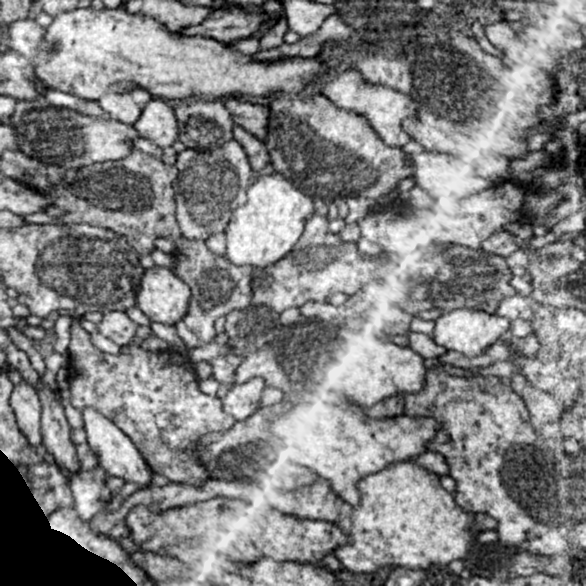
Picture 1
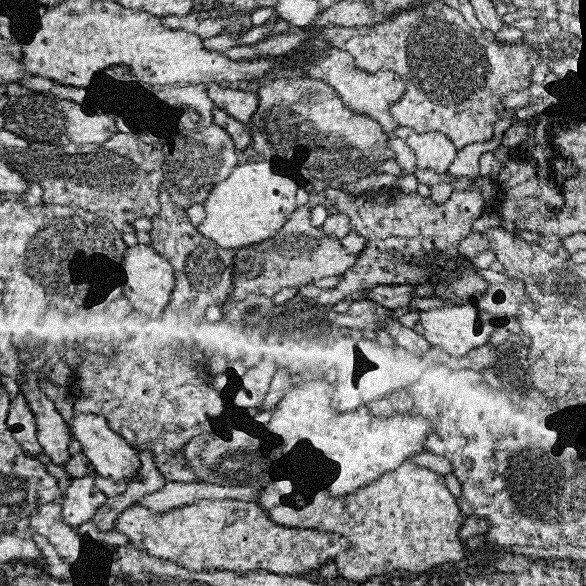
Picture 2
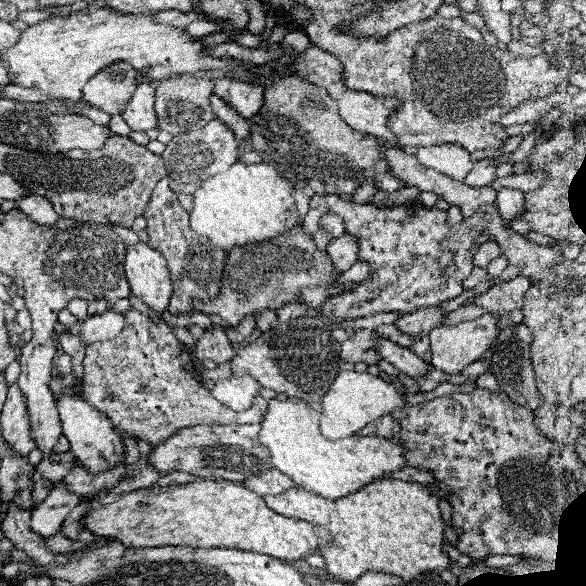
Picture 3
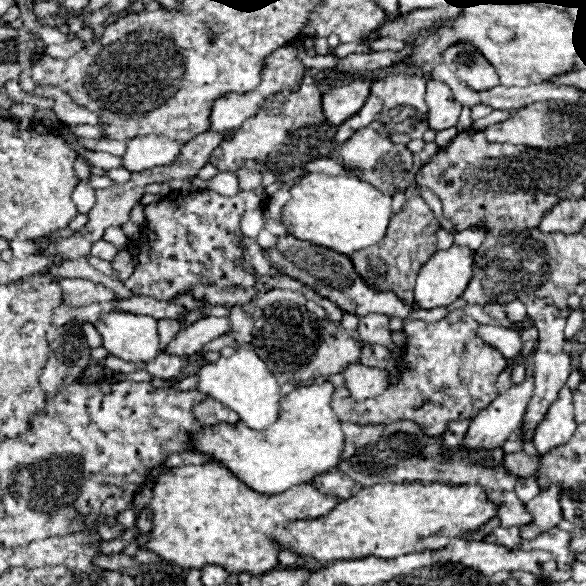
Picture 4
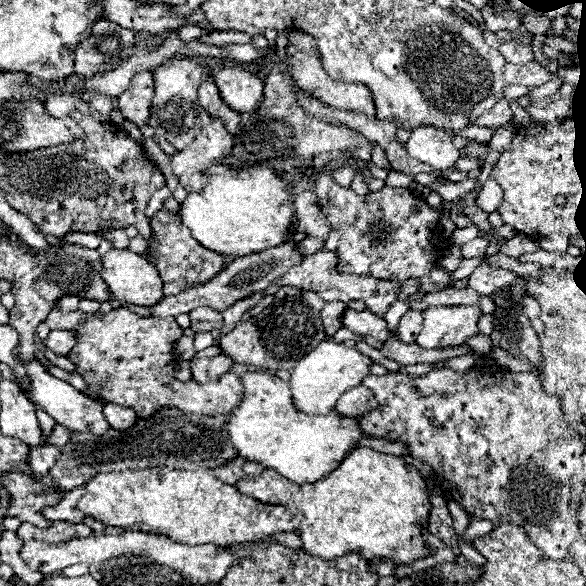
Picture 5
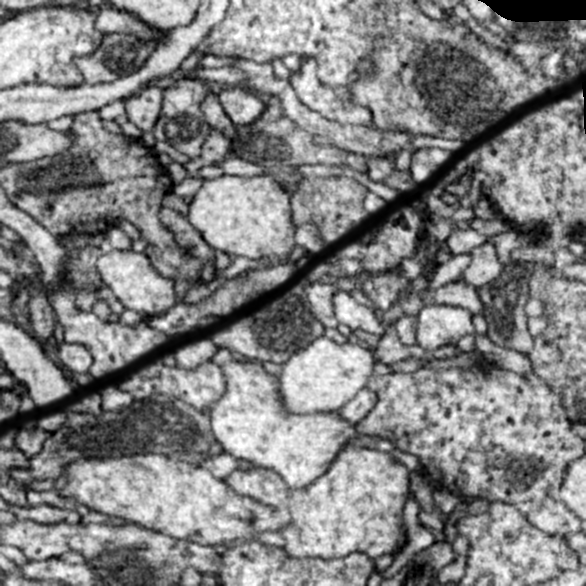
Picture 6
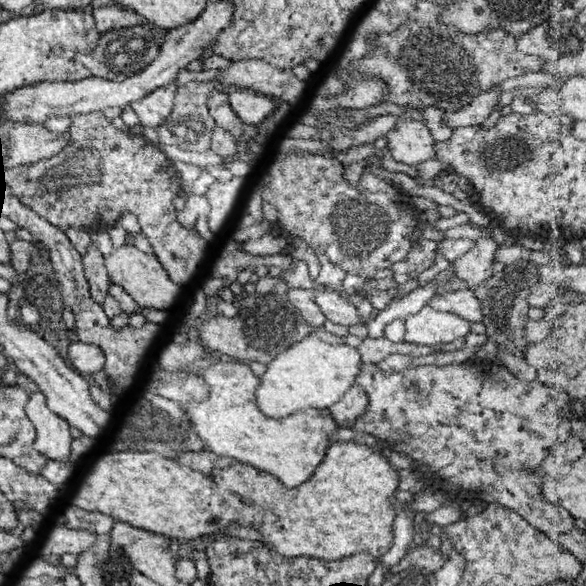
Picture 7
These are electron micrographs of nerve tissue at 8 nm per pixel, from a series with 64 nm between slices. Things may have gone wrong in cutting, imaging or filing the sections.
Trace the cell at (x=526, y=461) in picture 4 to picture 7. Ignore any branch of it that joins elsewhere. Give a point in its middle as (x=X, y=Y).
(x=57, y=473)

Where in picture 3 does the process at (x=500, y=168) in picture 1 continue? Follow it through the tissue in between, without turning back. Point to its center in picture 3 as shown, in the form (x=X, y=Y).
(x=484, y=174)

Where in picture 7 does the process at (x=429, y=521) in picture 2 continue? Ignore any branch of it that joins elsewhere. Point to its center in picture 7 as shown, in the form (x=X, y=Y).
(x=345, y=511)

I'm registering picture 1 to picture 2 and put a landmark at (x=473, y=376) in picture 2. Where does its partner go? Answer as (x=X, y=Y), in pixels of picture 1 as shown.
(x=476, y=371)

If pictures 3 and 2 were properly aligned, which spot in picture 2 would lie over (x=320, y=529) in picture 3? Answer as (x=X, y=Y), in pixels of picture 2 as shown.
(x=323, y=532)

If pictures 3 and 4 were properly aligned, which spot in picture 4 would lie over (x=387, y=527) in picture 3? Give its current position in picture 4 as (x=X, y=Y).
(x=198, y=517)

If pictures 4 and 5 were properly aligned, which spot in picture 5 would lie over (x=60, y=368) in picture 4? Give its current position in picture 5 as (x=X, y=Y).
(x=526, y=358)

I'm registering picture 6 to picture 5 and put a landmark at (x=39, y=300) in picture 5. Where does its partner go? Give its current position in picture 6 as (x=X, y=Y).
(x=51, y=308)

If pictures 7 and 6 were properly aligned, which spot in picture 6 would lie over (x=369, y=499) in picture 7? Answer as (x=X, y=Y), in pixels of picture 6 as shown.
(x=371, y=497)

